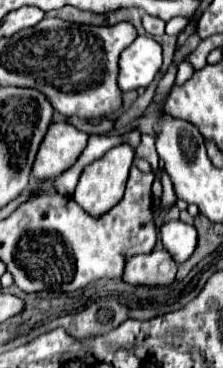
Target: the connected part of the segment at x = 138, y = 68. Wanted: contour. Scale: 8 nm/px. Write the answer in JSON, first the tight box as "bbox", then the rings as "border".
{"bbox":[119,36,161,88],"border":[[[137,36],[119,58],[119,88],[147,88],[161,68],[161,44],[151,36]]]}

